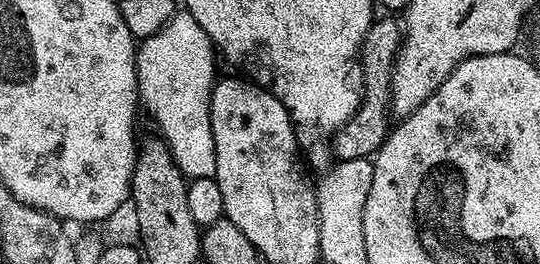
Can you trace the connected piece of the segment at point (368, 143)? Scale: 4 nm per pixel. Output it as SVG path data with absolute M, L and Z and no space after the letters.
M376 18L369 33L365 33L363 50L357 60L361 68L361 98L355 116L339 130L330 140L331 149L336 160L371 159L379 146L386 141L389 134L389 112L391 109L391 70L399 46L403 44L403 25L398 18Z

